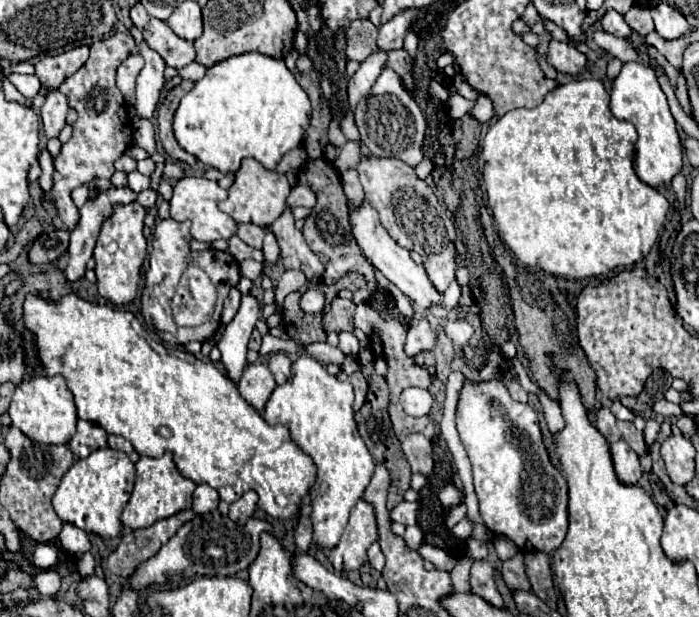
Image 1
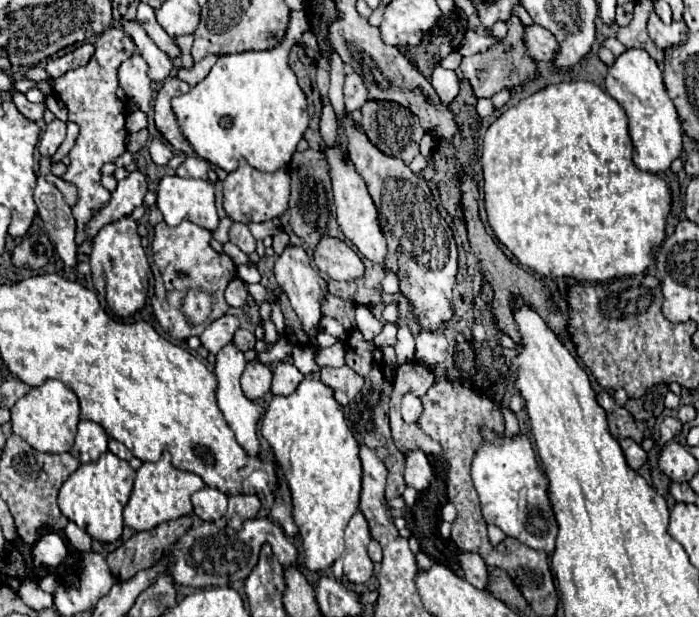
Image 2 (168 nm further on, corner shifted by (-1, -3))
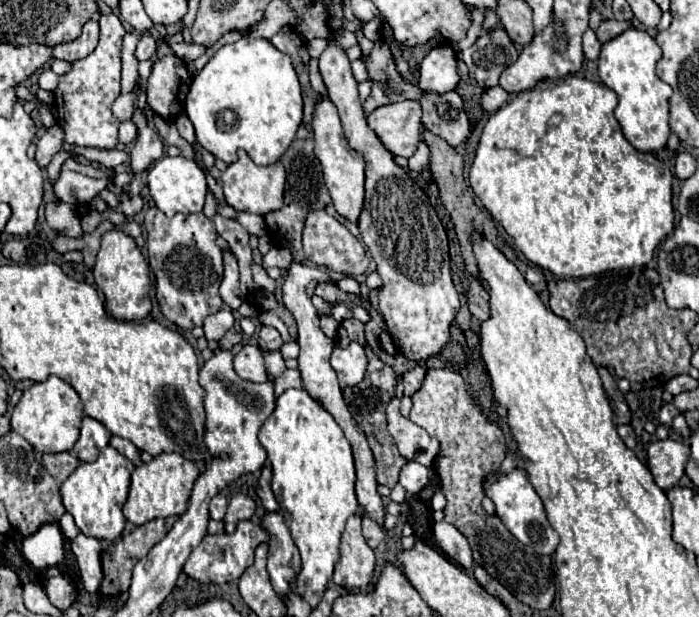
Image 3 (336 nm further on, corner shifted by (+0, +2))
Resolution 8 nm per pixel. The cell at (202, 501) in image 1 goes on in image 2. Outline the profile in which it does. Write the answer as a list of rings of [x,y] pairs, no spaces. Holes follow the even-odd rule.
[[[204,486],[202,490],[198,490],[192,496],[192,504],[194,504],[194,514],[200,520],[206,522],[216,522],[218,518],[222,518],[226,514],[226,506],[228,506],[228,498],[226,494],[222,494],[216,488]]]

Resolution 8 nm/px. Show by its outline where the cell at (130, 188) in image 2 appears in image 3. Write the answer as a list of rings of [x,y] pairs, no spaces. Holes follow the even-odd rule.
[[[137,91],[137,113],[133,115],[133,121],[139,129],[139,137],[137,143],[131,151],[131,171],[133,173],[143,173],[147,171],[147,167],[151,163],[155,163],[159,157],[163,157],[163,143],[157,135],[157,131],[147,123],[145,115],[143,115],[143,107],[145,107],[145,93]]]

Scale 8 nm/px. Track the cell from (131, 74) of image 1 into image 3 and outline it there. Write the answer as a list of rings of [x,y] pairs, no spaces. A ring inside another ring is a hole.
[[[143,33],[141,35],[141,39],[139,39],[139,43],[137,43],[137,49],[135,49],[135,57],[137,57],[137,61],[145,61],[145,59],[149,59],[153,53],[155,53],[155,39],[151,37],[151,33]]]

